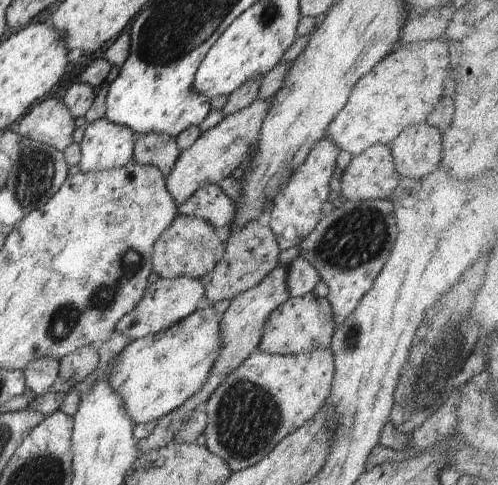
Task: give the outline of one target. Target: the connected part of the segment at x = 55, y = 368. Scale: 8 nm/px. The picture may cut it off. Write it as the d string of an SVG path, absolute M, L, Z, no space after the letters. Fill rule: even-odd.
M40 357L26 365L24 375L28 390L36 397L45 395L59 377L59 361L52 357Z

